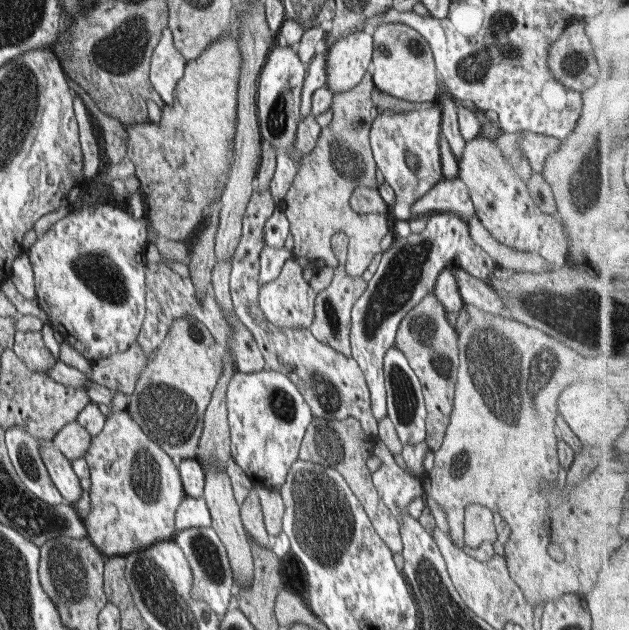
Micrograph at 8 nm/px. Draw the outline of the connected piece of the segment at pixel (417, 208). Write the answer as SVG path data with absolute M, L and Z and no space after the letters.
M458 177L443 178L411 208L412 219L440 212L457 212L466 221L476 215L468 187Z

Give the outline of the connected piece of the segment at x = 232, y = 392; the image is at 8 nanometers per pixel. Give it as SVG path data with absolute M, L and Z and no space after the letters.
M269 368L252 373L236 371L228 383L226 394L231 456L254 485L281 492L288 472L299 458L299 450L313 415L298 387L284 374Z

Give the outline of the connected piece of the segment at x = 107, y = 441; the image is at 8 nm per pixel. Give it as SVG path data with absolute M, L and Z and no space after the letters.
M126 410L111 414L105 420L102 432L92 438L84 458L90 470L91 505L88 517L82 518L82 522L88 531L88 538L105 556L122 557L174 538L177 532L175 510L187 496L177 465L169 453L150 440Z

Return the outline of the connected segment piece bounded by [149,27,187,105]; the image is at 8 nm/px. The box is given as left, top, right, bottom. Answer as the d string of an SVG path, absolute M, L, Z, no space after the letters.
M166 27L151 54L149 70L149 79L154 90L166 105L174 102L174 91L177 82L183 77L186 63L185 56L174 44L172 31Z

